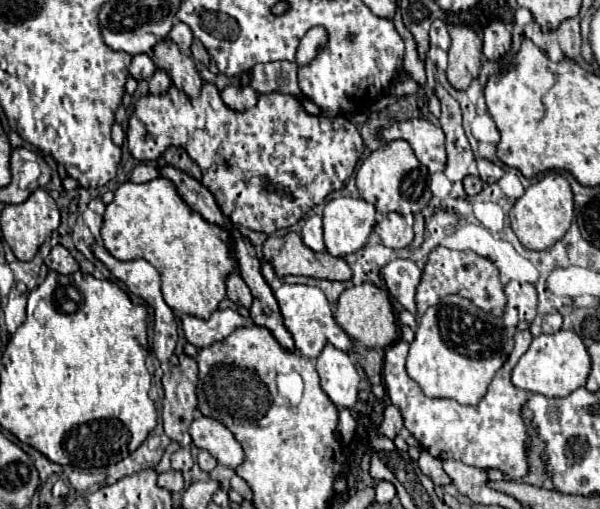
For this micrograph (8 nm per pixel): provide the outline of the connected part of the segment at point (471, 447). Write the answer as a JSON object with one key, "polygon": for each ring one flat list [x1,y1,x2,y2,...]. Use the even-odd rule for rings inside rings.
{"polygon":[[529,330,515,334,515,346,507,362,495,374,487,394,477,406,461,406,455,400,435,400,421,394,421,388,407,376,405,358,409,344,397,340,385,354,385,390,393,406,403,412,405,428,419,440,419,444,435,458,441,460,461,460,469,466,479,468,497,468,509,478,521,478,527,474,527,430,521,420,521,406,527,402,529,394,511,384,511,370,517,360,529,348,533,336],[513,408,513,410,511,410]]}

